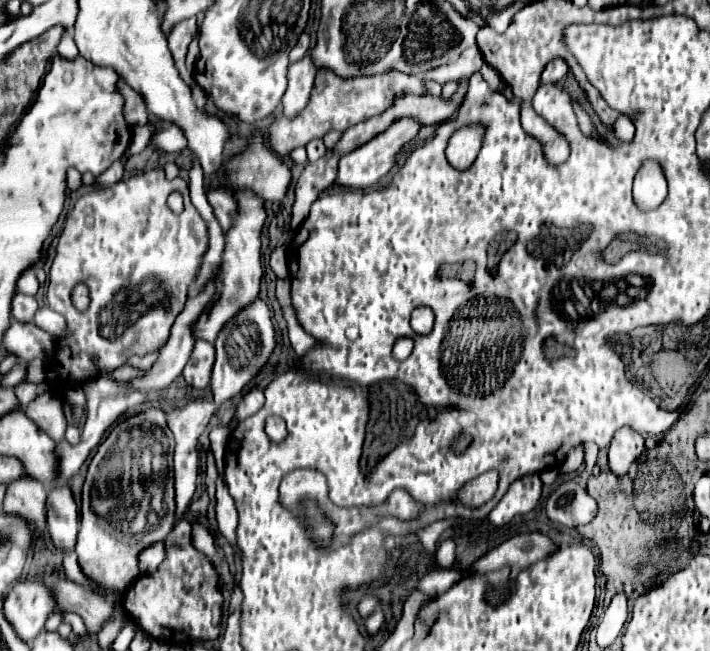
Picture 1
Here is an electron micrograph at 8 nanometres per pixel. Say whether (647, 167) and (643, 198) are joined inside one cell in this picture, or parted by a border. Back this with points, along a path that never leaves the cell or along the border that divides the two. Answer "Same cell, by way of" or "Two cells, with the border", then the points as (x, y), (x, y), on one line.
Same cell, by way of (646, 183)

